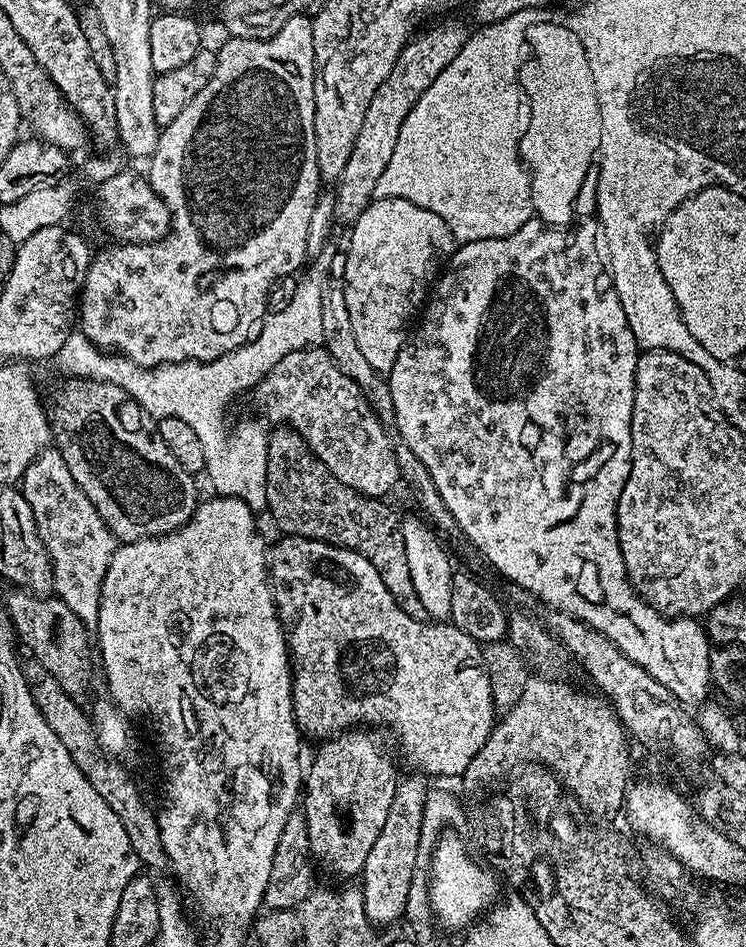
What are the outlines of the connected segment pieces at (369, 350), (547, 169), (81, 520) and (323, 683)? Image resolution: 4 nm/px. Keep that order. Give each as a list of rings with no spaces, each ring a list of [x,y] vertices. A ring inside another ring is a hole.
[[[406,198],[373,199],[364,213],[356,219],[356,223],[351,225],[350,232],[352,241],[348,244],[348,257],[344,260],[344,280],[342,279],[346,307],[350,309],[350,323],[354,325],[354,338],[366,362],[370,362],[376,372],[387,374],[394,366],[394,358],[398,358],[398,350],[402,350],[402,346],[408,343],[410,325],[425,307],[430,289],[456,251],[458,241],[450,226],[446,226],[446,222],[442,222],[442,218],[434,214],[434,210],[422,210],[422,206],[406,202]]]
[[[552,20],[530,24],[524,28],[526,55],[518,68],[518,84],[526,97],[527,107],[528,104],[532,107],[532,117],[529,120],[527,117],[518,136],[520,158],[528,169],[530,208],[535,219],[547,227],[564,230],[573,223],[572,216],[577,215],[578,190],[600,151],[605,114],[598,92],[594,92],[594,74],[586,50],[576,31],[567,23],[555,24]]]
[[[55,446],[42,449],[34,462],[30,462],[22,481],[22,491],[26,502],[30,502],[30,510],[34,510],[38,538],[42,538],[42,546],[46,546],[52,563],[55,595],[78,614],[82,623],[95,625],[102,598],[102,578],[106,578],[110,558],[118,546],[115,534],[108,529],[106,522],[102,522],[90,498],[82,494],[82,486],[74,482]]]
[[[281,535],[279,539],[280,541],[273,548],[271,545],[268,552],[268,575],[272,585],[272,597],[276,603],[276,613],[280,615],[280,623],[288,641],[290,660],[295,665],[292,677],[292,713],[296,715],[296,727],[305,737],[331,738],[361,726],[383,726],[391,733],[394,740],[396,735],[396,740],[400,743],[400,752],[404,755],[405,762],[412,767],[409,769],[428,778],[431,778],[430,776],[463,777],[470,762],[474,762],[474,754],[482,750],[486,738],[491,734],[498,720],[498,713],[492,704],[490,678],[488,671],[484,669],[481,643],[456,629],[451,622],[421,622],[410,618],[410,614],[406,614],[406,610],[398,606],[390,590],[386,590],[386,582],[382,582],[382,574],[378,574],[378,570],[374,570],[372,563],[362,554],[349,548],[339,548],[337,544],[311,540],[305,536]]]

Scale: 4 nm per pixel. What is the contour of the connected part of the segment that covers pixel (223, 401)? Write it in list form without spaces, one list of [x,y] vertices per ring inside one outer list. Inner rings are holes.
[[[320,258],[313,260],[316,261],[313,264],[311,261],[303,275],[297,279],[294,298],[290,302],[290,306],[286,306],[286,310],[269,311],[259,325],[254,338],[249,339],[248,343],[242,347],[230,350],[230,354],[222,354],[222,358],[214,358],[203,362],[187,360],[182,364],[163,364],[157,368],[139,368],[137,364],[130,362],[125,356],[109,354],[94,347],[84,337],[83,332],[74,330],[66,338],[62,350],[55,356],[54,364],[57,364],[62,371],[69,372],[72,375],[69,377],[79,378],[81,381],[105,380],[108,384],[122,386],[122,390],[126,390],[126,394],[130,394],[133,400],[140,403],[142,410],[146,410],[157,421],[173,416],[174,418],[182,418],[182,422],[194,426],[194,434],[198,434],[199,440],[202,441],[202,454],[206,454],[204,472],[206,476],[212,479],[212,484],[216,487],[215,491],[246,502],[246,506],[250,506],[253,512],[257,514],[263,513],[268,507],[266,502],[268,432],[266,428],[263,428],[265,425],[259,419],[257,419],[258,421],[244,420],[241,424],[228,428],[227,422],[224,421],[224,411],[227,410],[228,403],[235,396],[240,396],[243,392],[251,393],[256,385],[263,382],[266,374],[270,374],[270,370],[274,370],[274,366],[278,366],[278,362],[282,362],[282,358],[286,358],[286,354],[297,352],[303,348],[323,345],[322,294],[329,283],[330,277],[328,277],[327,266],[320,261]]]

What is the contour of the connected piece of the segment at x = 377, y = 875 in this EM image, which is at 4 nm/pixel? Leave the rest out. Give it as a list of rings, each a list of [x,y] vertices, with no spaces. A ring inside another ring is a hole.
[[[418,774],[401,777],[395,786],[394,799],[386,816],[386,823],[366,858],[360,875],[360,889],[366,916],[371,924],[384,926],[404,916],[406,902],[413,878],[416,875],[416,860],[420,854],[422,814],[428,793],[427,781]]]

